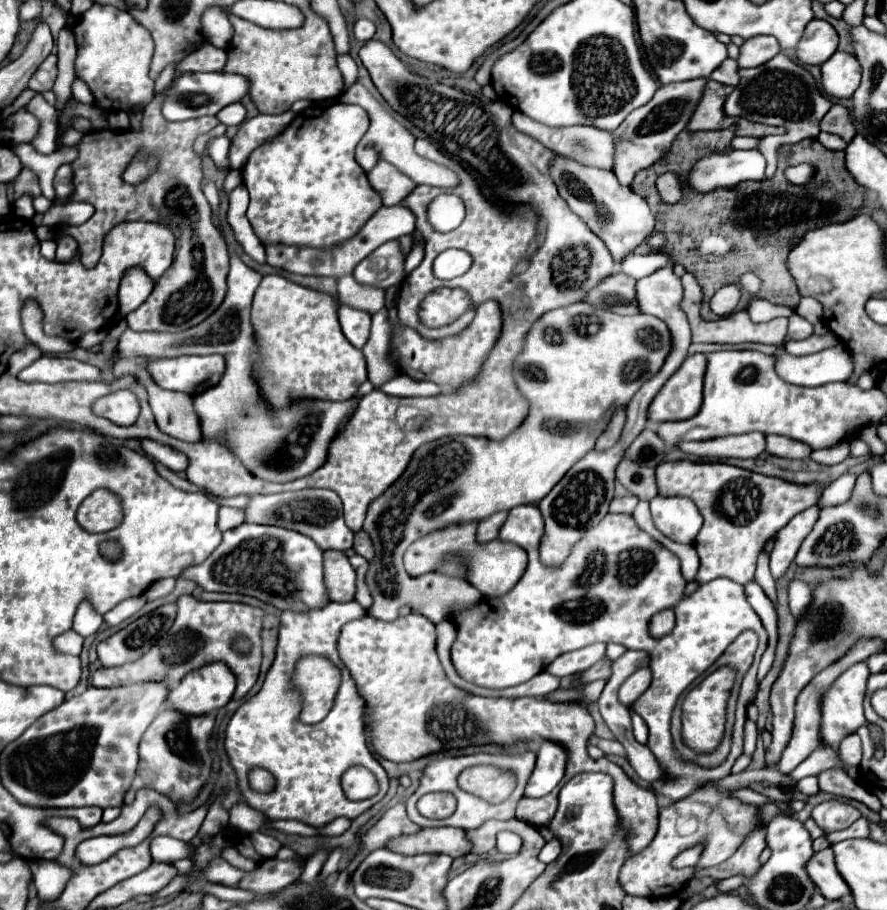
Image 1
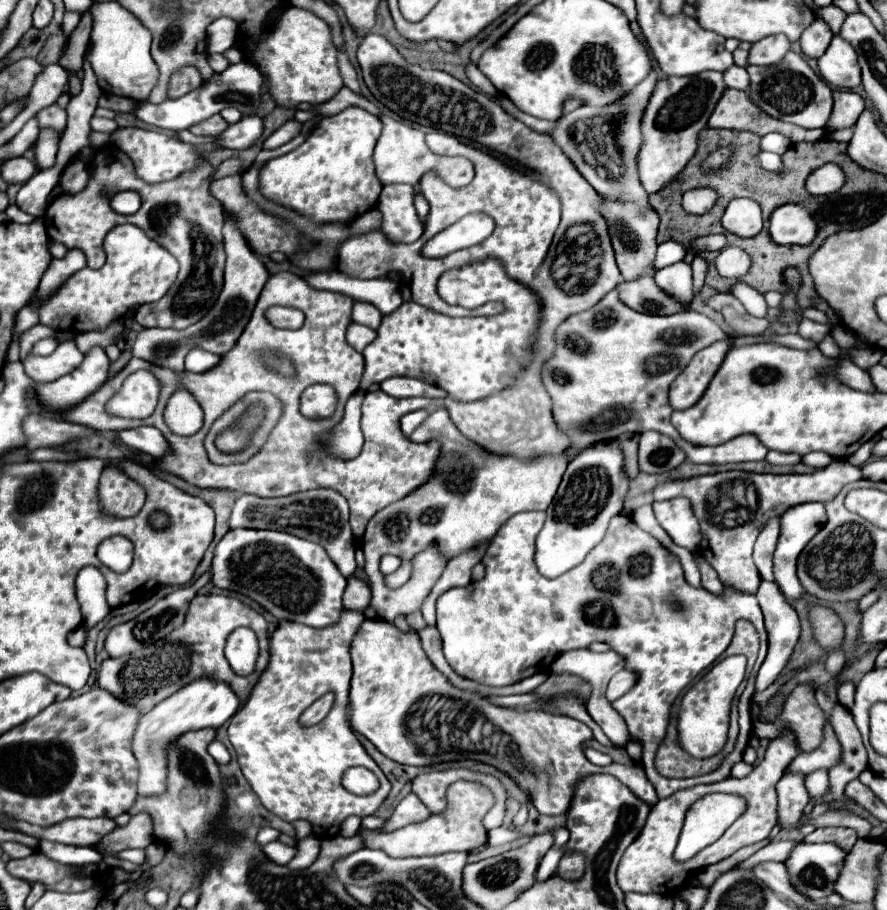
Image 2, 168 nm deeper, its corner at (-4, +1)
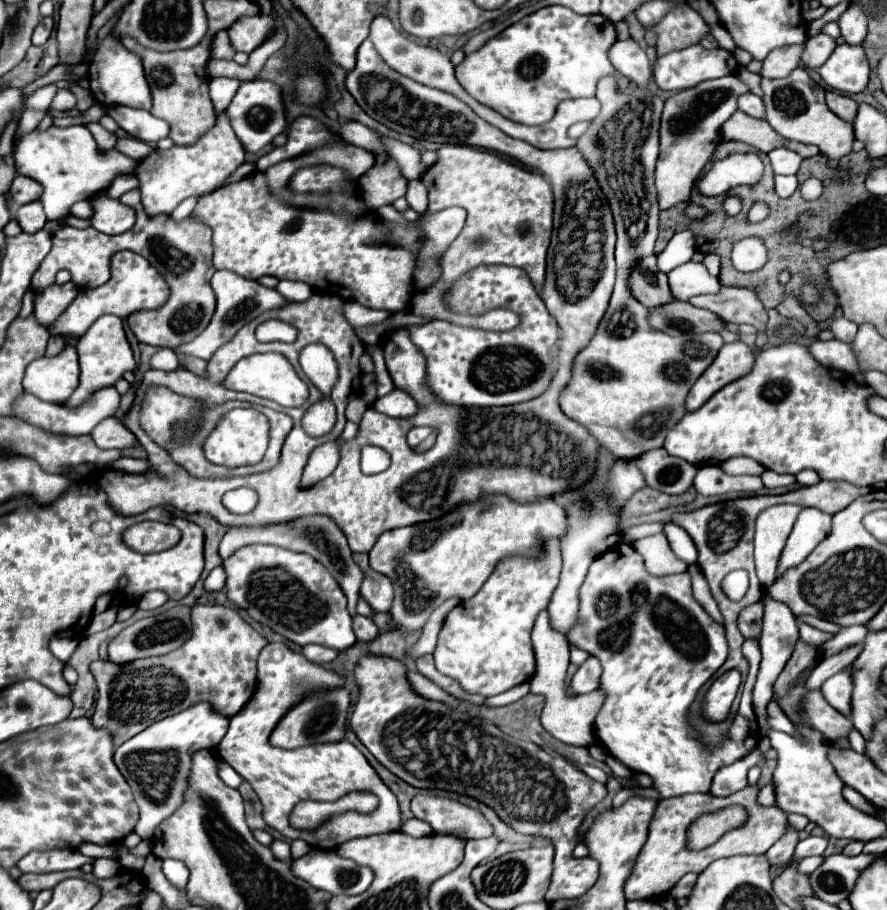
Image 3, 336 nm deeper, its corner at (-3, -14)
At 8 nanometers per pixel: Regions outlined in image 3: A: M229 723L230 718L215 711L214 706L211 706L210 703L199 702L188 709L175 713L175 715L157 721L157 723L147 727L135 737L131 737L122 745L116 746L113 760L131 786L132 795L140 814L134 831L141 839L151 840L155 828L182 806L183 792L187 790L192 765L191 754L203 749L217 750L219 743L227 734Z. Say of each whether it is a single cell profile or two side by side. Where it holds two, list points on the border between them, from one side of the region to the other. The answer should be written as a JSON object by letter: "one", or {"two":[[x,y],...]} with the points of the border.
{"A":"one"}

